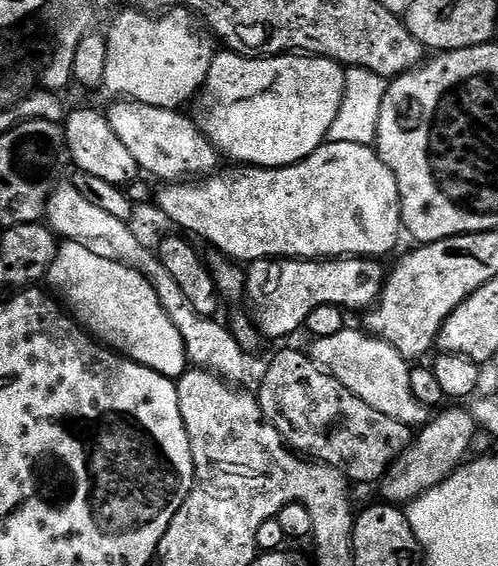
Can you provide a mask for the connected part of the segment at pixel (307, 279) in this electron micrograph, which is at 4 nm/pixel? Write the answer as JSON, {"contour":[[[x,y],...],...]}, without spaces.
{"contour":[[[343,257],[340,259],[257,259],[245,268],[246,289],[245,302],[250,302],[249,314],[254,326],[263,336],[270,339],[286,339],[299,330],[303,330],[307,317],[312,309],[320,309],[320,305],[336,305],[351,312],[361,312],[377,303],[382,296],[382,285],[386,282],[387,268],[381,267],[374,257]]]}

